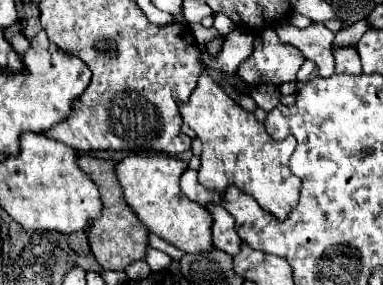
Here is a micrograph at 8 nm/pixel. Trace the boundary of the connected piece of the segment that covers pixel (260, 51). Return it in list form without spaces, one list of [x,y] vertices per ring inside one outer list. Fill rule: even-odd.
[[[273,28],[263,30],[253,44],[253,54],[241,64],[237,76],[241,76],[249,84],[275,84],[281,86],[285,82],[295,82],[297,72],[305,56],[299,48],[279,42]]]

